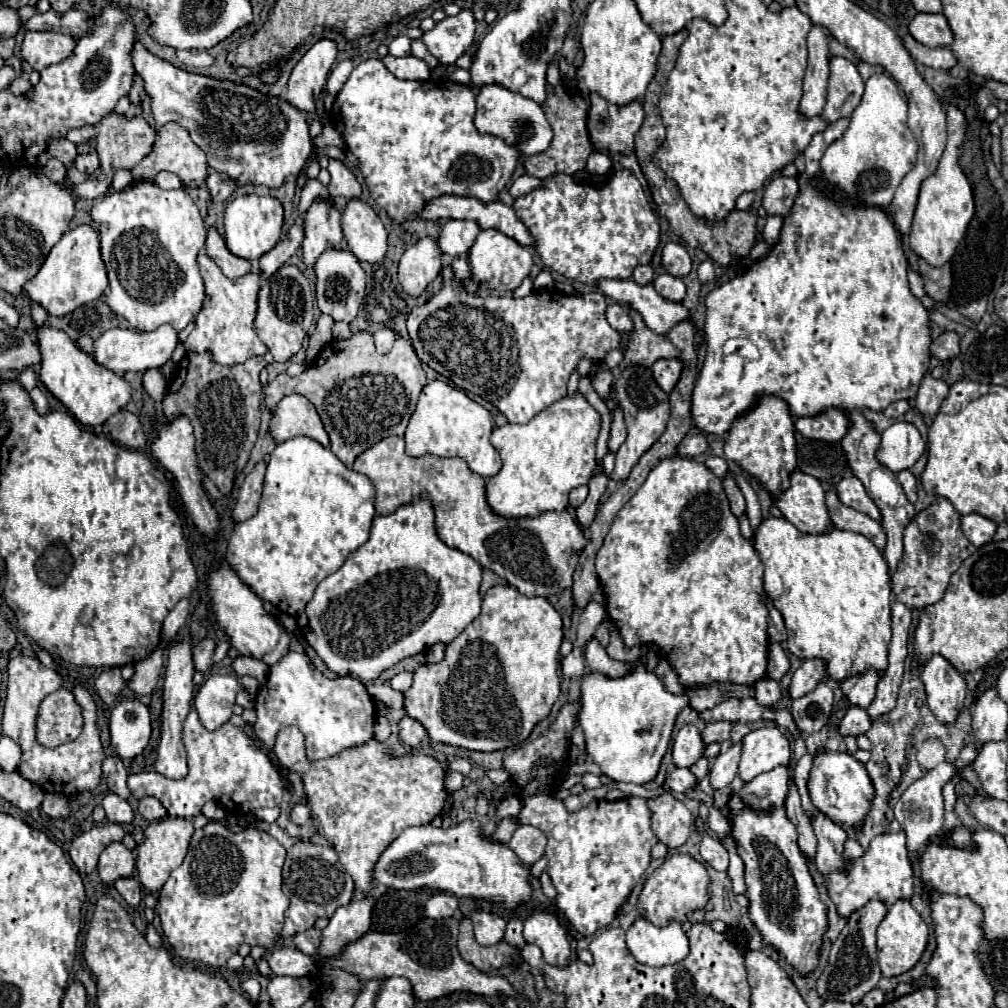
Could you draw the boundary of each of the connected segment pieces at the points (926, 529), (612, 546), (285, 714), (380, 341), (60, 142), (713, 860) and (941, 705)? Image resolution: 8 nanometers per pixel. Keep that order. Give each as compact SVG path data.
M939 498L927 510L919 512L905 528L903 536L903 558L897 564L897 570L893 570L891 574L893 596L899 598L911 610L923 610L925 606L935 604L943 598L951 574L961 566L965 558L975 552L975 546L963 536L961 516L945 498Z
M673 456L667 460L661 460L647 476L647 480L641 484L641 488L631 496L631 500L619 510L617 518L611 524L609 534L605 536L605 542L601 550L597 552L597 576L601 582L601 588L607 592L607 614L615 622L619 634L623 636L625 646L635 644L655 644L659 646L659 656L669 660L679 680L685 688L695 688L711 682L735 682L735 684L755 684L763 678L767 668L767 608L761 602L763 594L763 562L759 560L753 542L745 540L739 532L739 522L729 510L729 500L725 498L725 490L721 490L721 480L707 470L705 464L695 462L691 458Z
M291 648L277 664L269 668L267 684L259 690L255 700L257 722L255 734L267 748L273 748L275 736L283 726L299 726L305 734L307 758L319 760L335 756L337 752L363 744L373 738L375 702L363 682L353 676L329 680L307 658L303 650Z
M383 328L383 330L375 332L375 346L377 346L377 352L387 354L387 352L393 348L393 340L395 340L395 332L389 330L389 328Z
M53 138L49 142L49 154L53 154L55 158L59 158L67 168L71 166L71 162L75 160L77 152L75 152L75 144L71 144L67 138Z
M703 836L703 840L701 840L701 858L709 866L713 866L715 870L727 870L727 866L729 866L729 854L727 854L725 846L713 836Z
M933 654L921 668L921 680L927 690L927 704L941 722L953 722L963 706L967 684L959 670L941 654Z

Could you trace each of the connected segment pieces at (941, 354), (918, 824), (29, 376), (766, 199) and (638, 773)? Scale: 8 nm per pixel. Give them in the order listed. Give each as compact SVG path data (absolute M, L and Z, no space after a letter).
M943 332L931 344L931 354L939 360L953 360L959 356L959 334L957 332Z
M941 762L937 768L929 770L923 778L915 780L901 796L901 800L895 804L895 818L901 824L901 828L907 834L907 848L911 858L917 858L917 854L921 852L921 848L925 848L925 844L937 836L937 832L941 832L944 824L944 800L942 796L943 786L953 780L953 776L959 774L959 778L967 780L973 788L975 794L981 794L981 798L989 798L989 794L985 794L985 790L981 790L981 780L977 778L977 772L973 770L973 764L967 764L963 768L957 768L955 762Z
M27 368L27 370L21 372L19 384L25 388L25 392L31 392L31 390L35 388L35 384L37 384L37 378L35 378L35 376L37 376L37 374L33 372L33 368Z
M777 176L773 178L763 192L763 208L767 214L777 214L783 216L793 204L793 198L797 194L797 180L787 178L787 176Z
M641 656L631 664L629 674L621 678L609 678L601 672L589 672L583 676L579 724L585 734L587 754L605 776L621 782L645 784L657 776L675 720L689 702L685 696L667 692L663 680L655 670L647 670Z

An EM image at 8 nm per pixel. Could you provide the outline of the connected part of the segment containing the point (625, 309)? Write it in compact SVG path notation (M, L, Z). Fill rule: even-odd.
M609 304L605 310L605 318L607 322L619 330L619 332L631 332L633 330L633 322L629 316L631 308L629 306L621 306L621 304Z

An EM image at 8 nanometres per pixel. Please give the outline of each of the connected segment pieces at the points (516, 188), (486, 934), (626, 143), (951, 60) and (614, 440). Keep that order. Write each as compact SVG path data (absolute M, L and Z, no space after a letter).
M521 176L521 178L517 178L517 180L513 182L513 186L511 186L509 192L511 192L513 198L521 198L521 196L525 196L525 194L531 194L533 190L539 190L541 186L545 186L545 182L539 180L539 178Z
M475 910L469 914L469 920L473 923L476 940L482 946L491 946L503 941L506 922L501 916Z
M597 92L591 94L589 110L589 136L599 152L617 152L631 156L635 152L635 134L641 130L645 112L639 100L633 100L625 106L609 104Z
M909 34L903 38L903 44L909 50L913 60L917 60L917 62L929 66L929 68L947 72L957 64L955 56L951 54L951 50L947 46L943 46L943 48L927 48L927 46L919 44L915 38L911 38Z
M617 408L617 412L615 412L615 418L613 418L613 422L611 422L611 434L609 434L609 452L617 452L619 450L619 446L625 442L625 436L627 436L627 432L625 432L625 424L623 424L623 414L619 412L619 408Z

